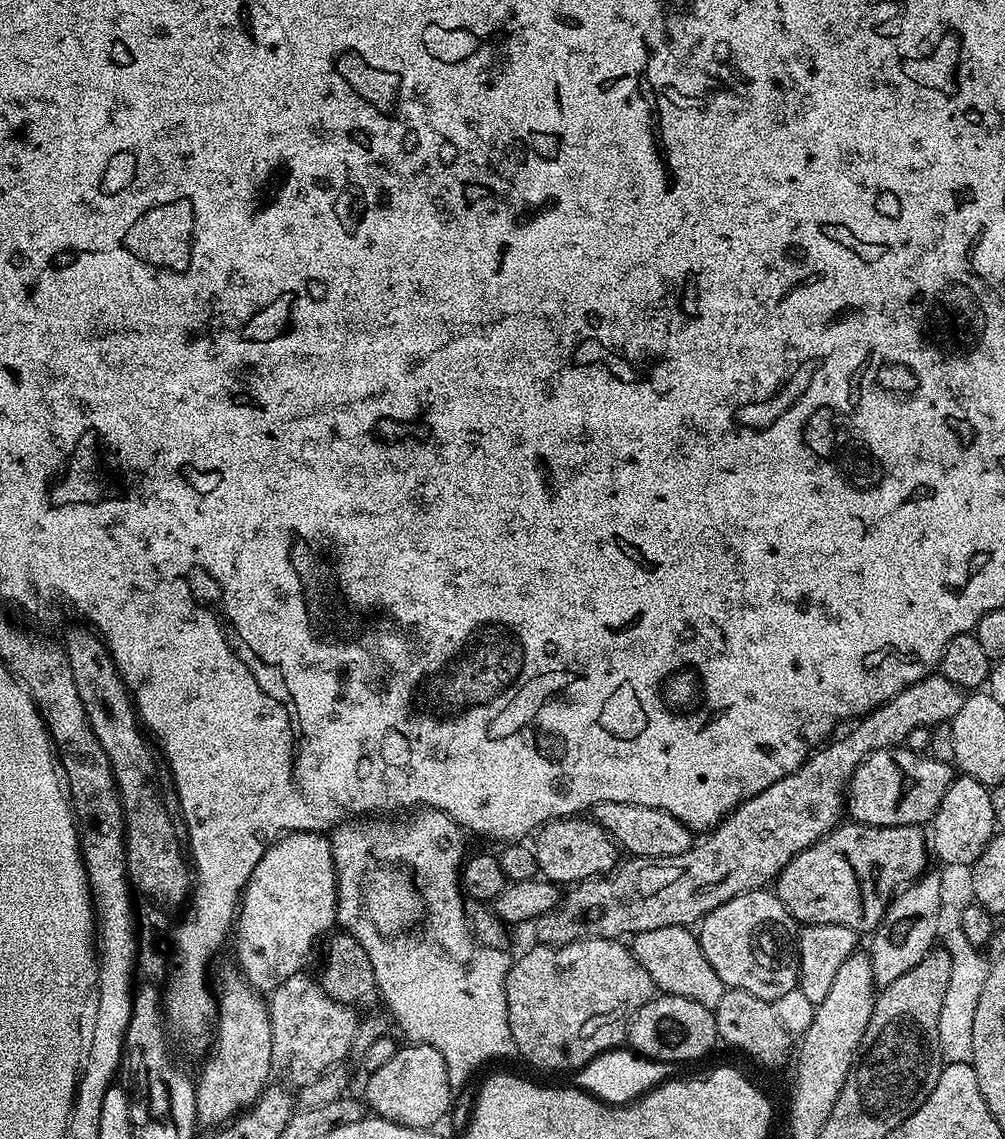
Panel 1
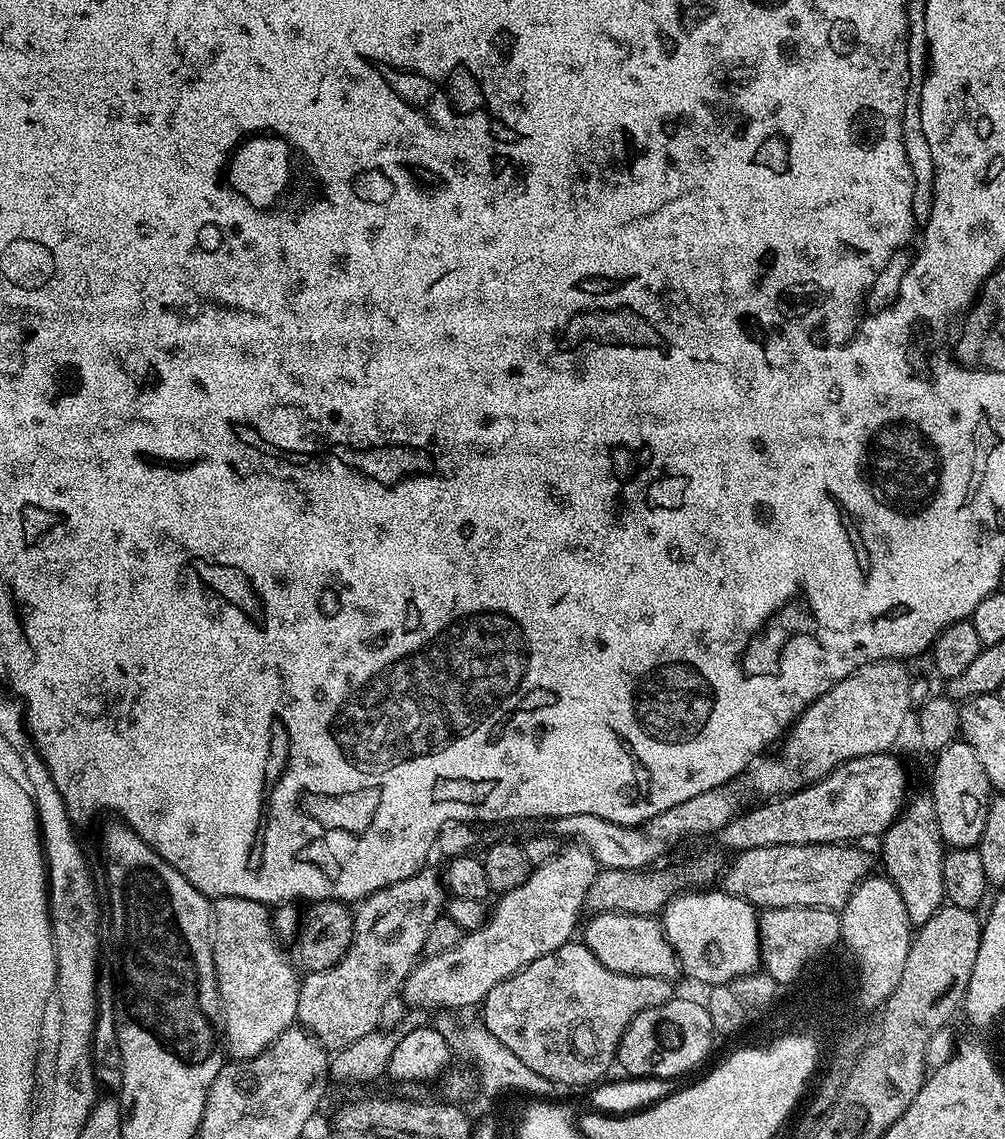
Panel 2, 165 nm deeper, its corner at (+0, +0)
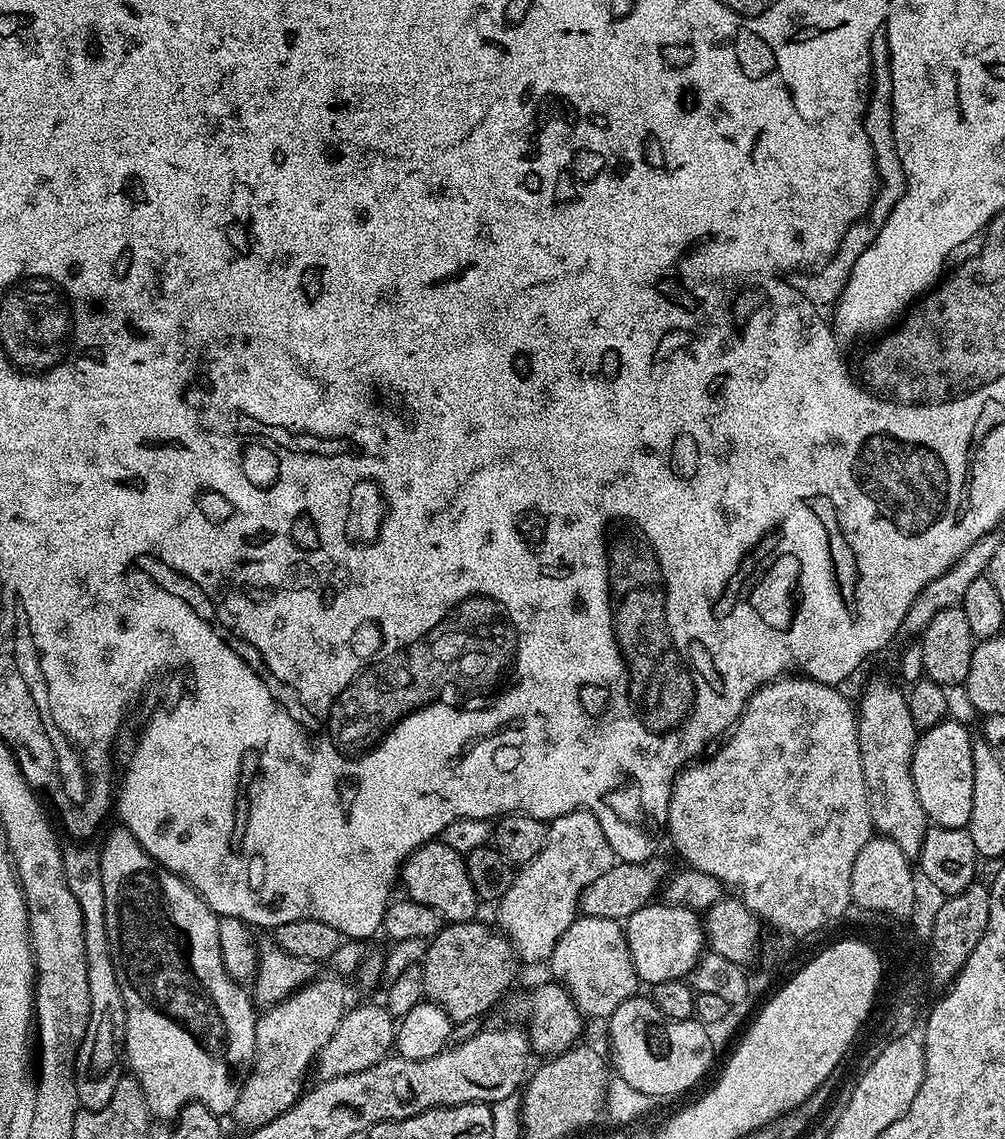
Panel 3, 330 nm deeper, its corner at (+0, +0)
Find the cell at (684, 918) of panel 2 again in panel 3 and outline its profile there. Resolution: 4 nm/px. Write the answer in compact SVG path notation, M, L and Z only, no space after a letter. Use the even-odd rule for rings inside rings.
M653 902L634 910L623 925L636 976L648 986L691 977L706 948L701 917L682 906Z

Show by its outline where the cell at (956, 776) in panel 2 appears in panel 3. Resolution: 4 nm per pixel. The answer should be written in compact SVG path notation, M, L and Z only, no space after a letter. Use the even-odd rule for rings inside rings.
M946 719L938 726L925 728L919 733L912 759L912 777L914 778L914 790L918 790L918 802L922 802L922 810L928 815L929 821L938 828L967 828L970 822L970 810L974 806L974 758L972 757L973 733L968 733L969 729L956 720Z

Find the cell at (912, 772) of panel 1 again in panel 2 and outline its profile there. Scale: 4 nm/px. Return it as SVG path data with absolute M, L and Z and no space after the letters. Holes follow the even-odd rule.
M891 751L879 752L878 754L866 754L862 758L854 758L847 760L846 763L838 765L837 768L832 769L828 775L823 776L821 780L817 780L815 784L809 784L805 787L799 788L797 792L789 792L779 798L769 799L761 808L756 808L753 812L745 811L743 814L732 819L724 829L719 832L718 840L721 840L726 847L732 848L733 853L745 852L751 848L761 848L762 846L786 846L787 844L838 844L841 842L860 842L863 836L876 836L876 838L883 837L886 831L893 822L899 817L904 810L904 805L909 799L910 791L908 792L908 772L904 769L904 764L898 757L892 756Z

